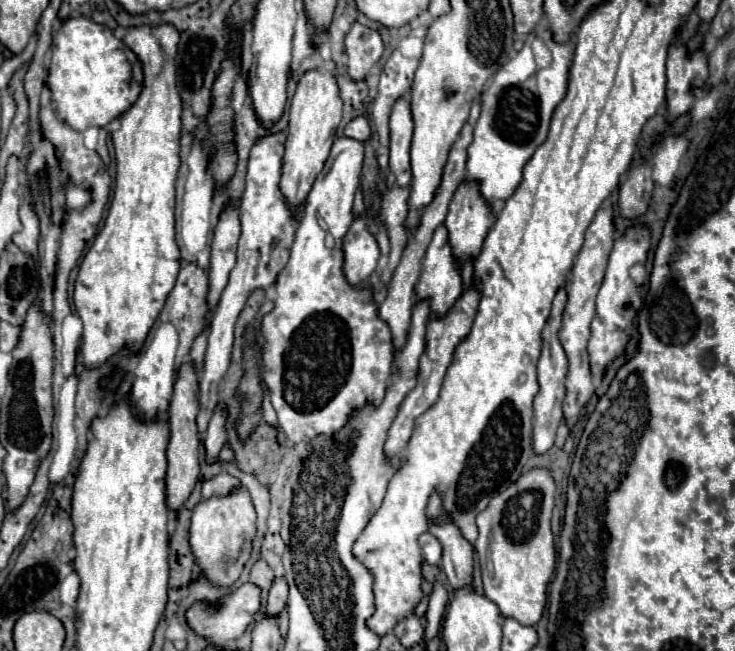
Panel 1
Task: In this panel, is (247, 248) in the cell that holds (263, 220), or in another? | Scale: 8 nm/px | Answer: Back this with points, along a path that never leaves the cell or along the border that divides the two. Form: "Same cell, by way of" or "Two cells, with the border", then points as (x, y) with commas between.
Same cell, by way of (257, 234)

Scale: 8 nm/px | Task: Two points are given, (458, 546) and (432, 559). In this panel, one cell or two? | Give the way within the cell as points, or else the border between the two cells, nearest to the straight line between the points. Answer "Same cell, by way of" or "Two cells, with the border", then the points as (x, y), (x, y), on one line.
Two cells, with the border (429, 532), (432, 533), (432, 535), (435, 535), (440, 540), (441, 546), (443, 546), (443, 555), (440, 567)

